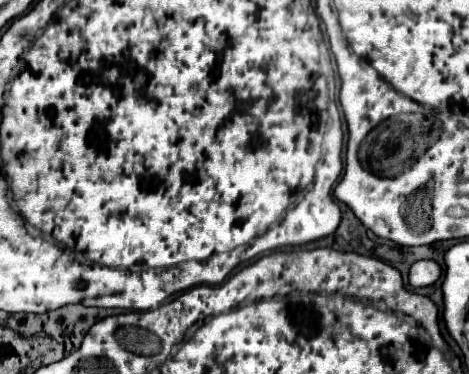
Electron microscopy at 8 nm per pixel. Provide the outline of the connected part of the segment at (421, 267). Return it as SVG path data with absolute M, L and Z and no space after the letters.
M416 261L410 267L408 281L412 287L428 287L440 277L440 265L436 261Z

